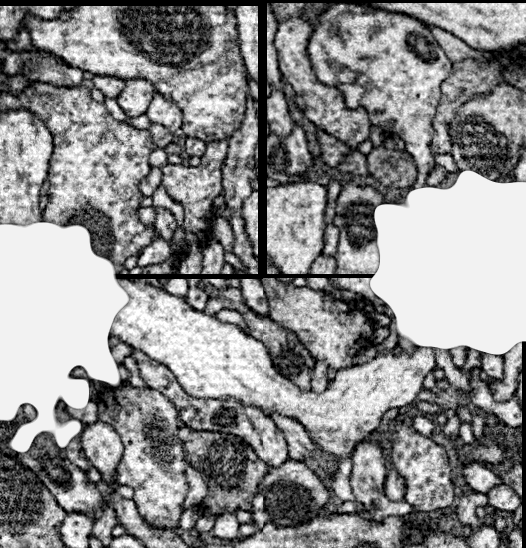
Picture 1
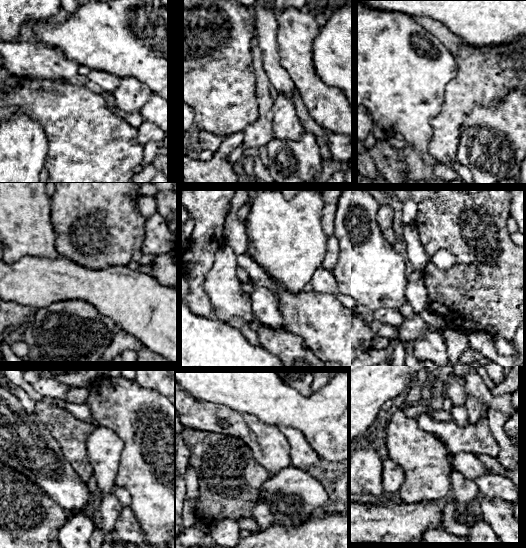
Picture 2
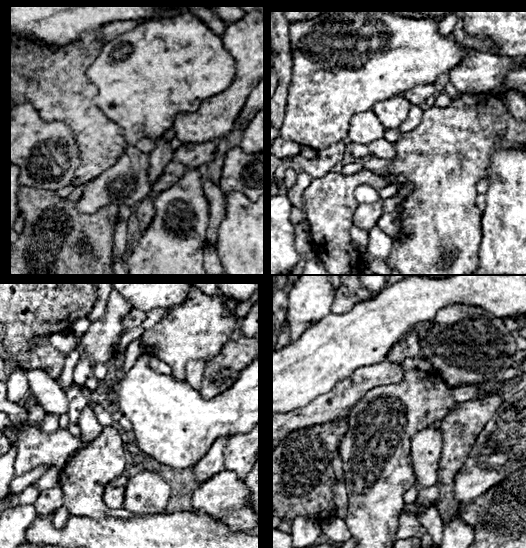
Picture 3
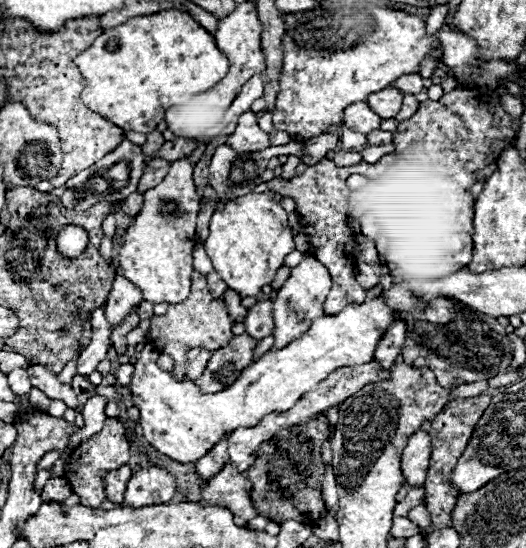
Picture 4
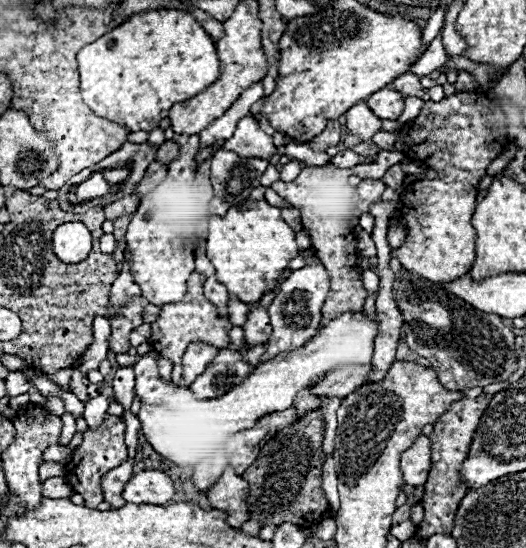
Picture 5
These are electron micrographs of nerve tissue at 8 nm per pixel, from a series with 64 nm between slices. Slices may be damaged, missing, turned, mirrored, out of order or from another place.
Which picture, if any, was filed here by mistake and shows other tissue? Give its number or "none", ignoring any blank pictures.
none

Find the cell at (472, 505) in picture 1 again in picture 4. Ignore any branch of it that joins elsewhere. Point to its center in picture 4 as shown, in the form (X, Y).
(57, 489)

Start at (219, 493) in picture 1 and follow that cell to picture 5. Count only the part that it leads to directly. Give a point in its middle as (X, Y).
(285, 485)

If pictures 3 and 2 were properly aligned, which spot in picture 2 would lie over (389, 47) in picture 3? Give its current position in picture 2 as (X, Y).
(135, 34)

